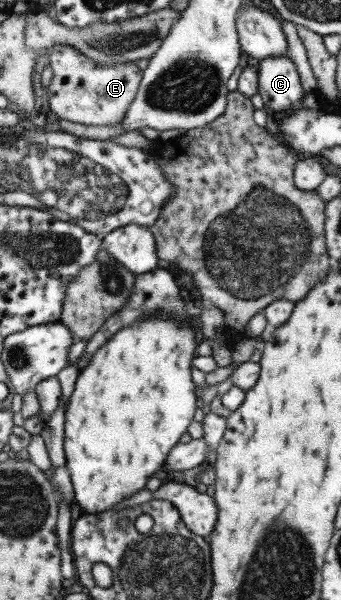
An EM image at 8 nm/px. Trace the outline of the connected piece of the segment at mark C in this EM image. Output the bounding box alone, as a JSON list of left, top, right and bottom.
[259,56,307,112]

